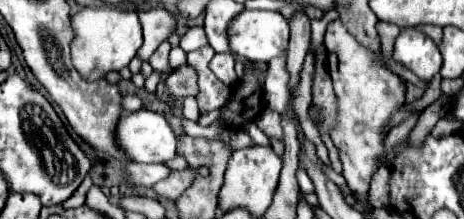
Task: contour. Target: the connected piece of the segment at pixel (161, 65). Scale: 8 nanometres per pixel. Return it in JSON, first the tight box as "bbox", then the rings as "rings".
{"bbox":[149,40,171,76],"rings":[[[165,40],[165,42],[161,42],[161,46],[153,52],[153,56],[149,58],[149,64],[153,66],[153,70],[159,72],[161,76],[165,76],[165,74],[171,72],[171,66],[169,66],[169,50],[171,50],[171,46],[169,46],[169,42]]]}

